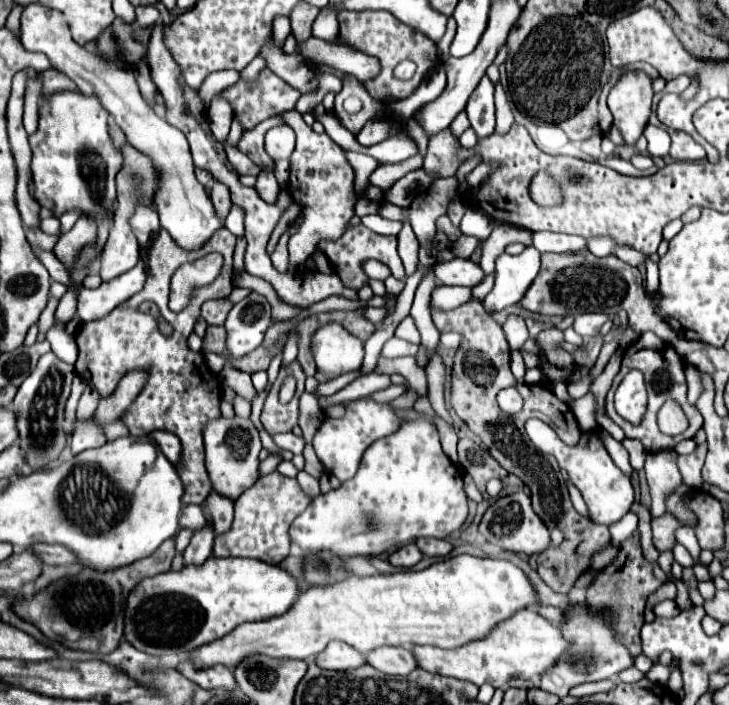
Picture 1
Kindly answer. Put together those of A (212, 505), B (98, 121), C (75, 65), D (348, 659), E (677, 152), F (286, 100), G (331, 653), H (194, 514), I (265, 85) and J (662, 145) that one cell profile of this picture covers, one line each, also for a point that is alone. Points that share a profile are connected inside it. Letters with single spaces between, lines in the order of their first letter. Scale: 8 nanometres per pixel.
A
B
C
D G
E
F I
H
J

